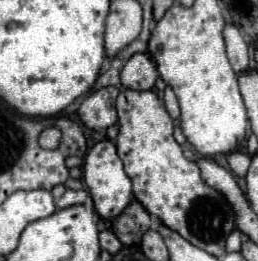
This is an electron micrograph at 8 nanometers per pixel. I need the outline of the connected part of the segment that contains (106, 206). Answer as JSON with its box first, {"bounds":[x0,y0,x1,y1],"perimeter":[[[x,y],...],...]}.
{"bounds":[84,140,132,220],"perimeter":[[[102,140],[96,146],[92,146],[84,158],[84,182],[90,190],[94,210],[104,218],[104,220],[114,220],[124,212],[124,208],[132,202],[132,182],[126,176],[122,168],[122,160],[116,154],[116,146],[110,140]]]}

